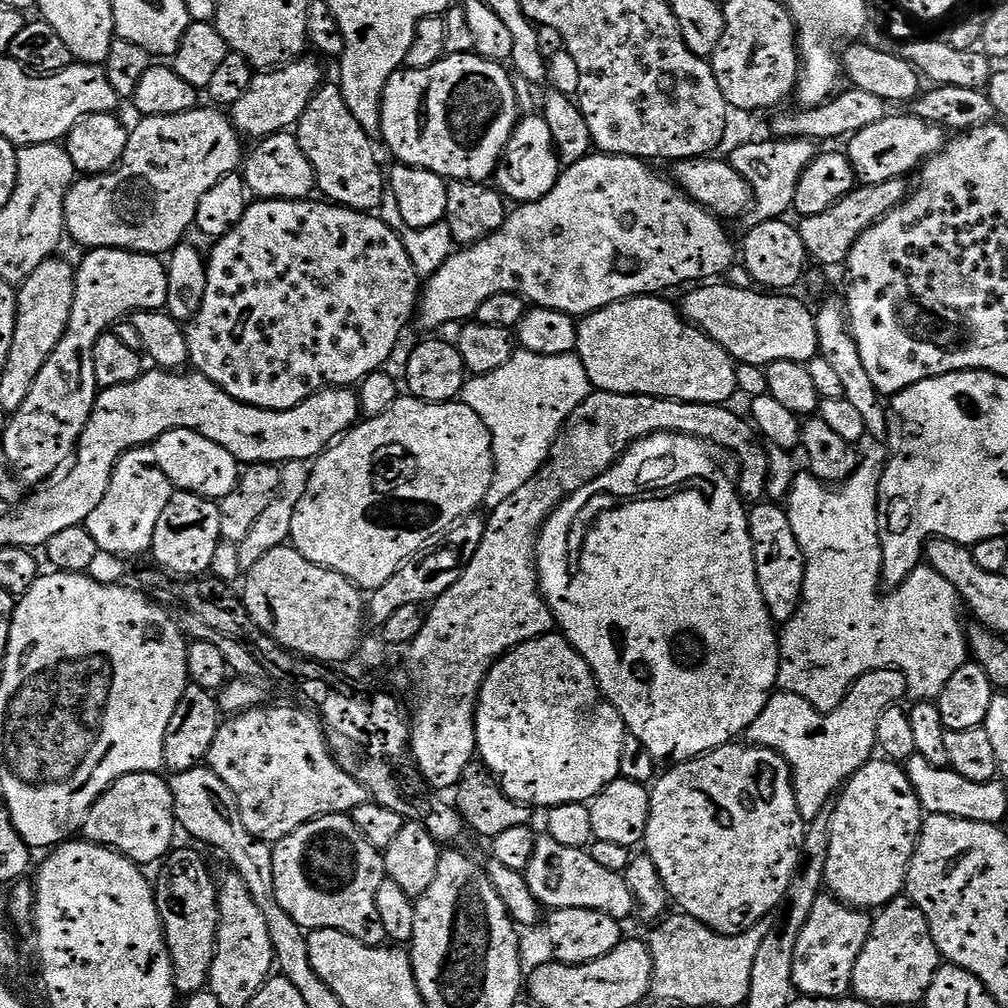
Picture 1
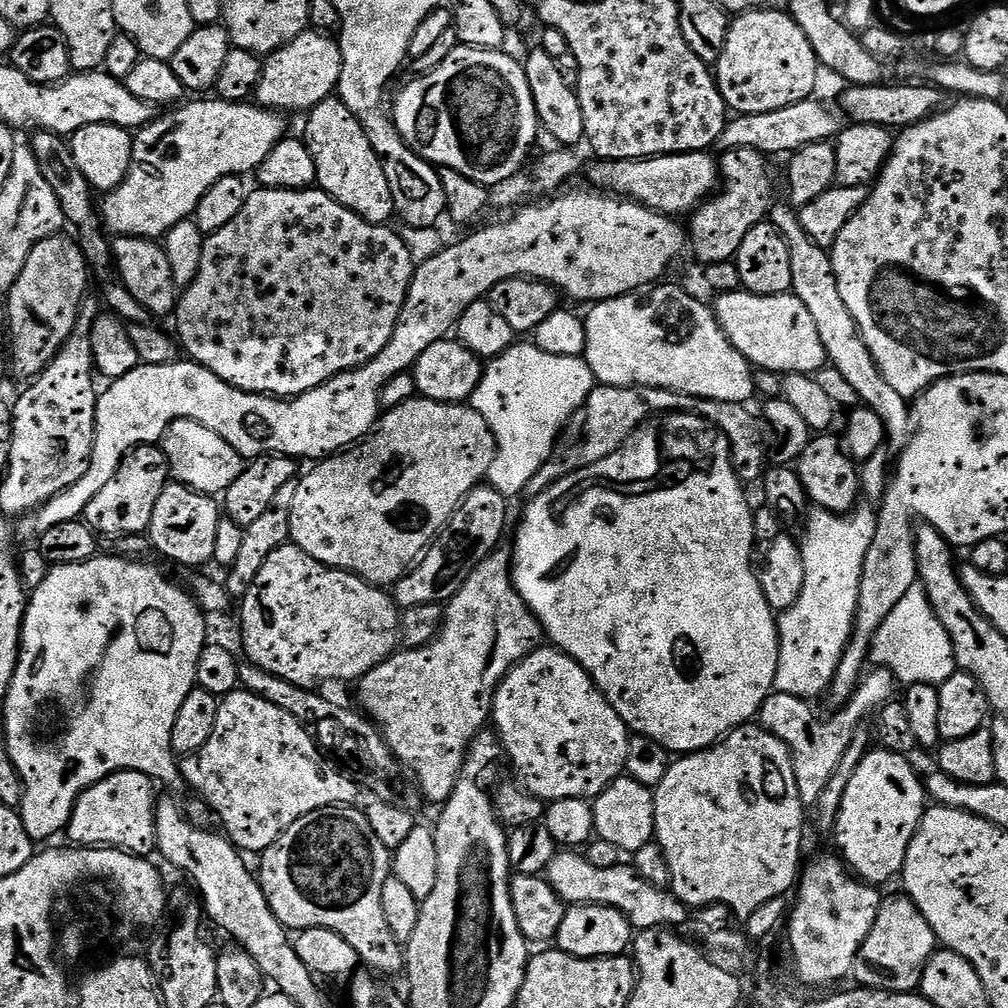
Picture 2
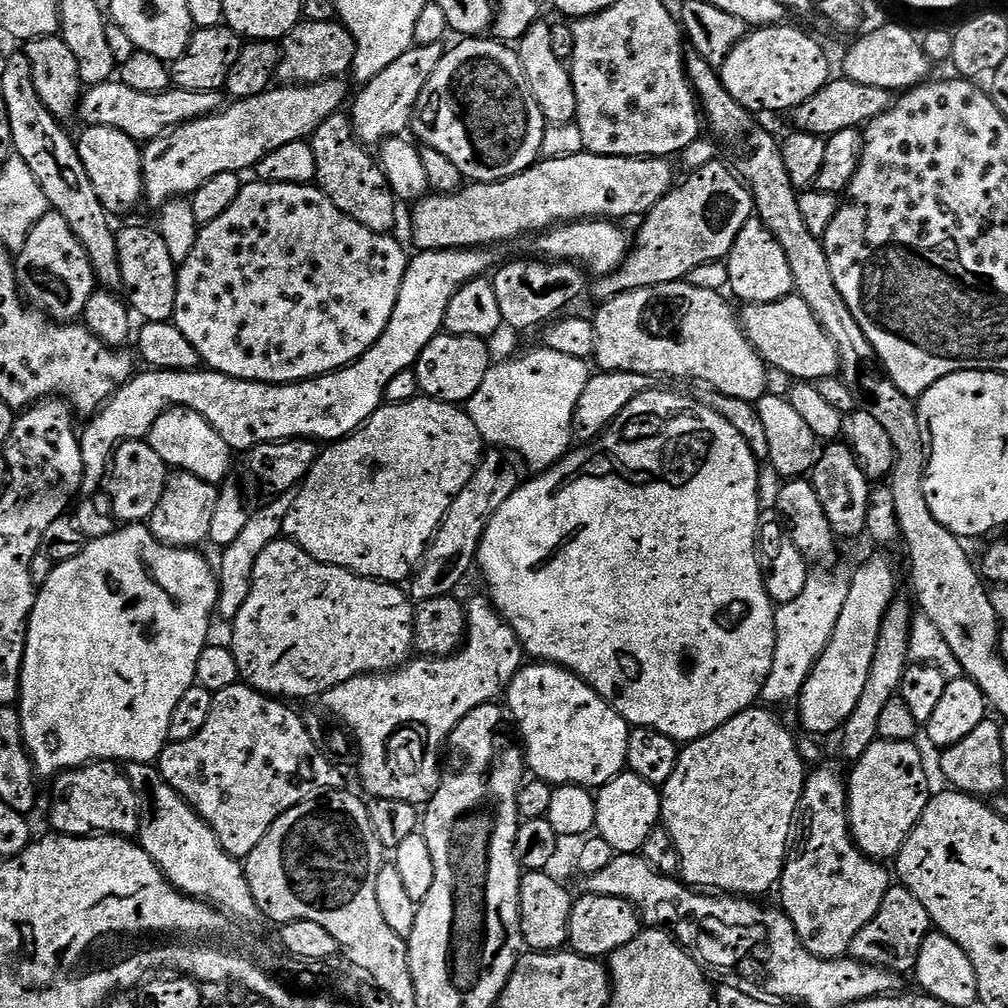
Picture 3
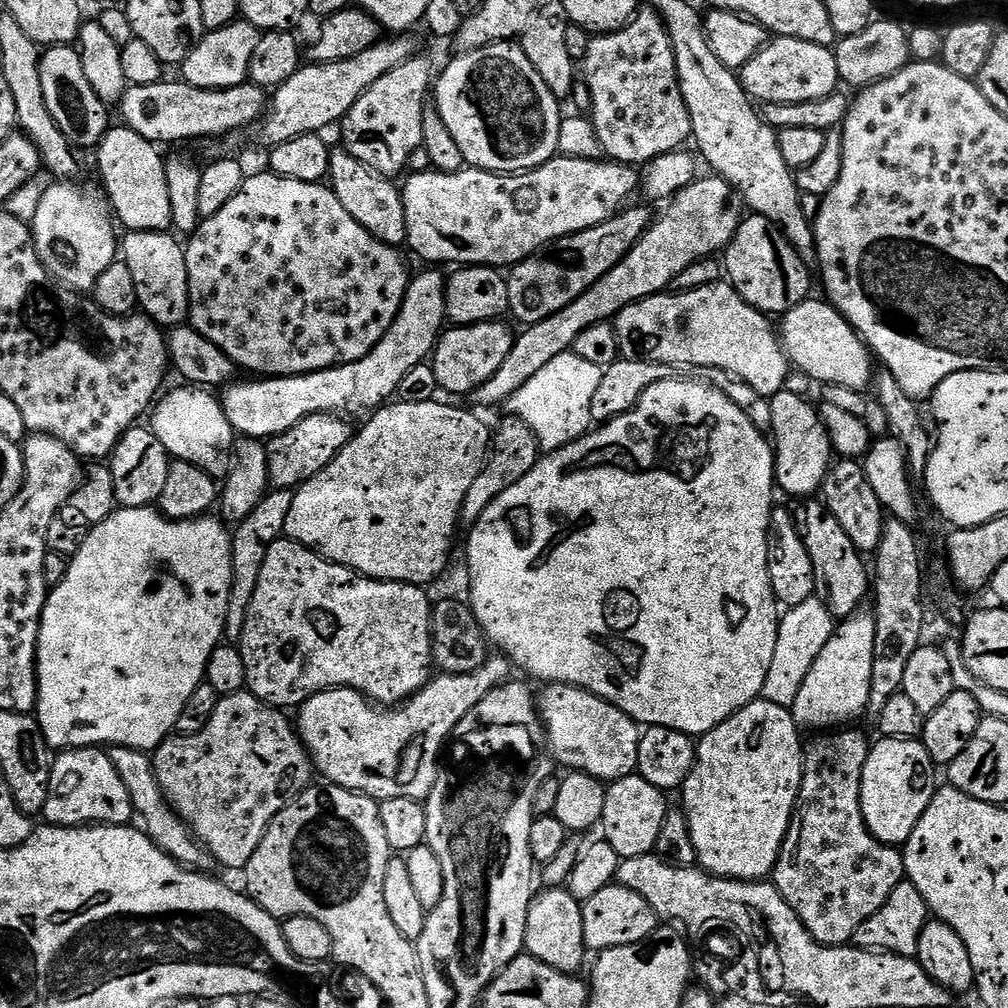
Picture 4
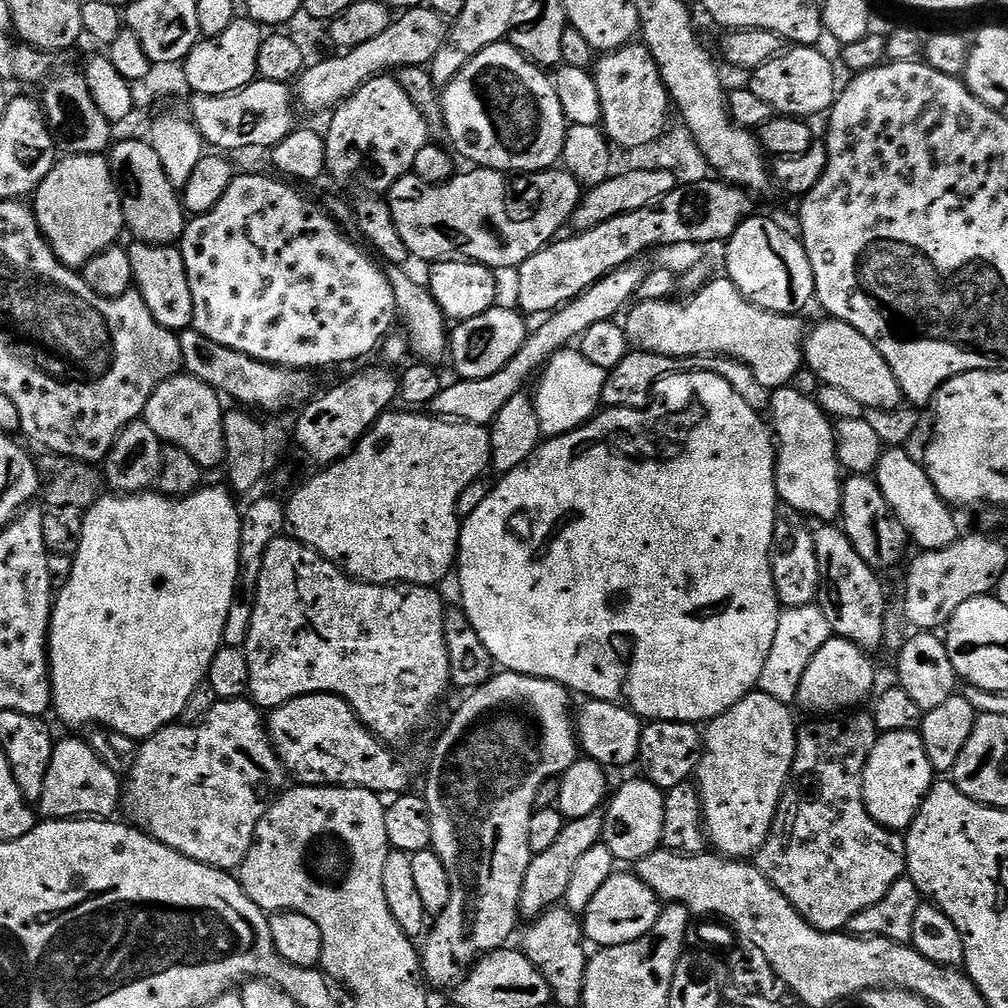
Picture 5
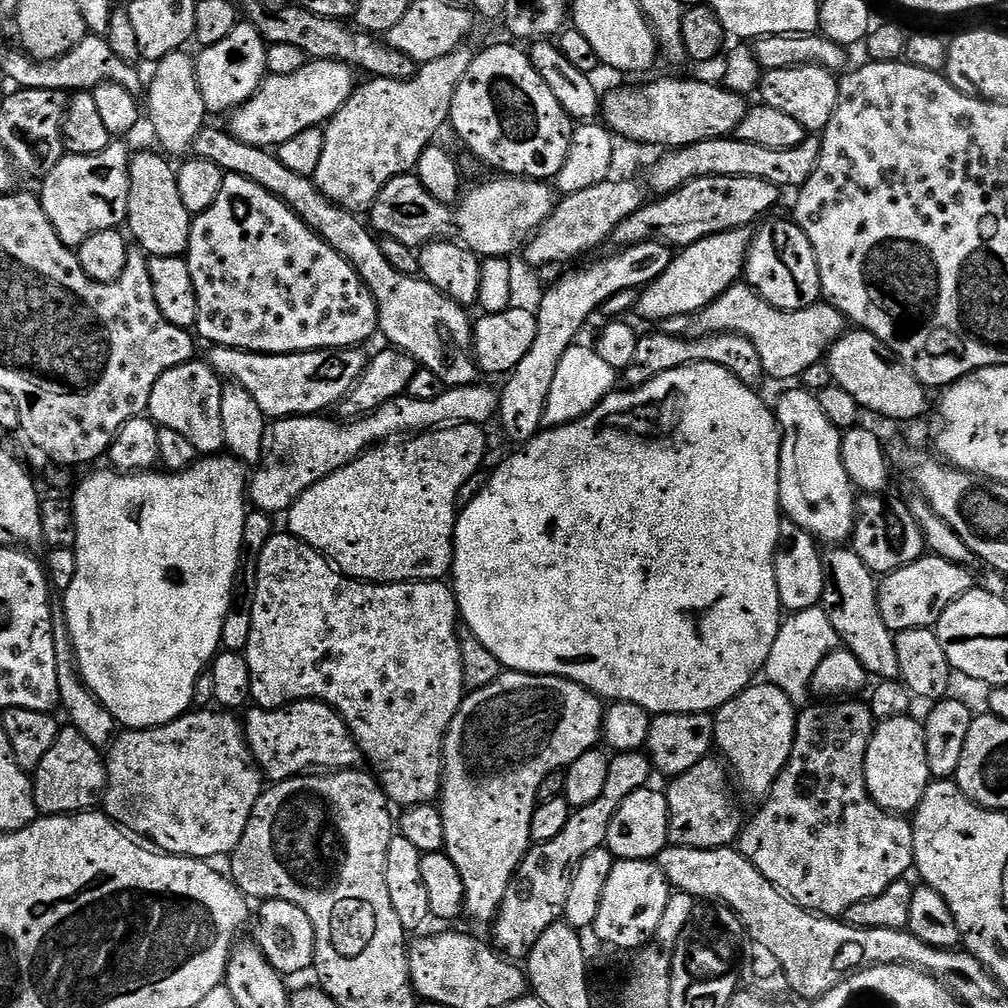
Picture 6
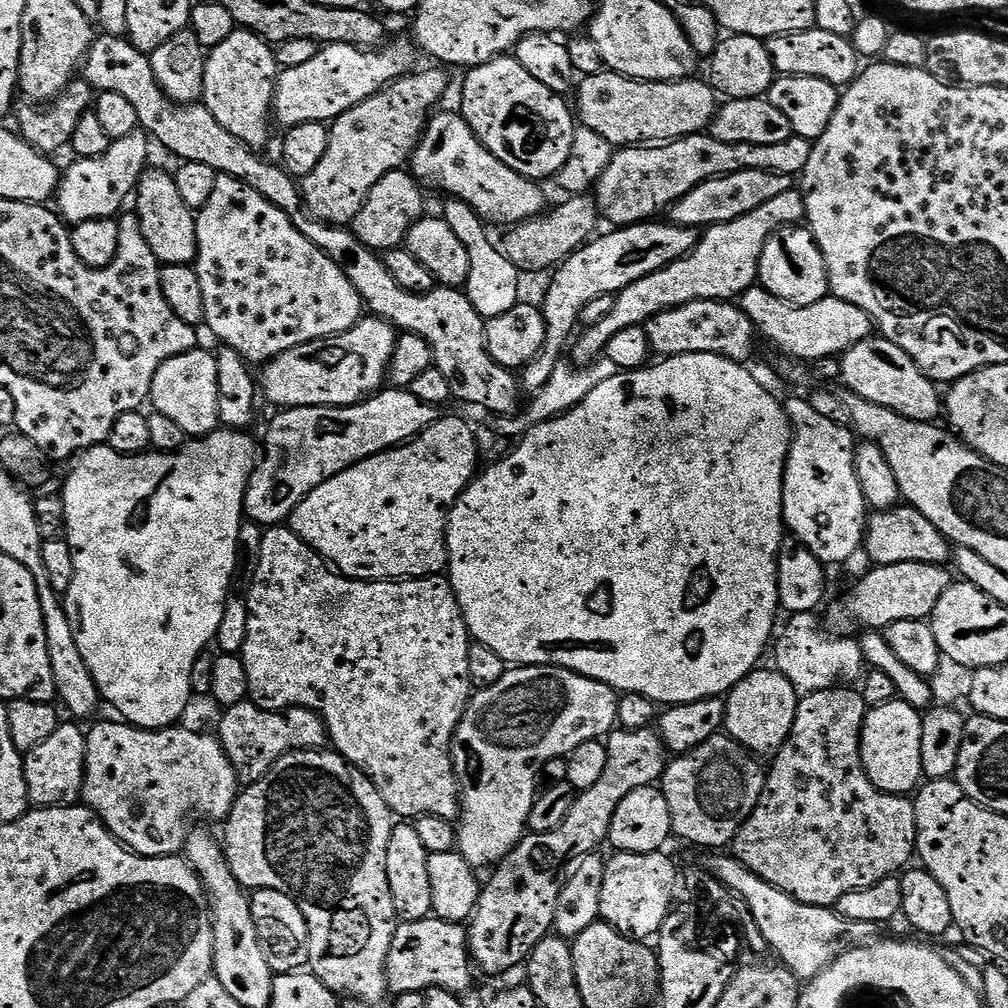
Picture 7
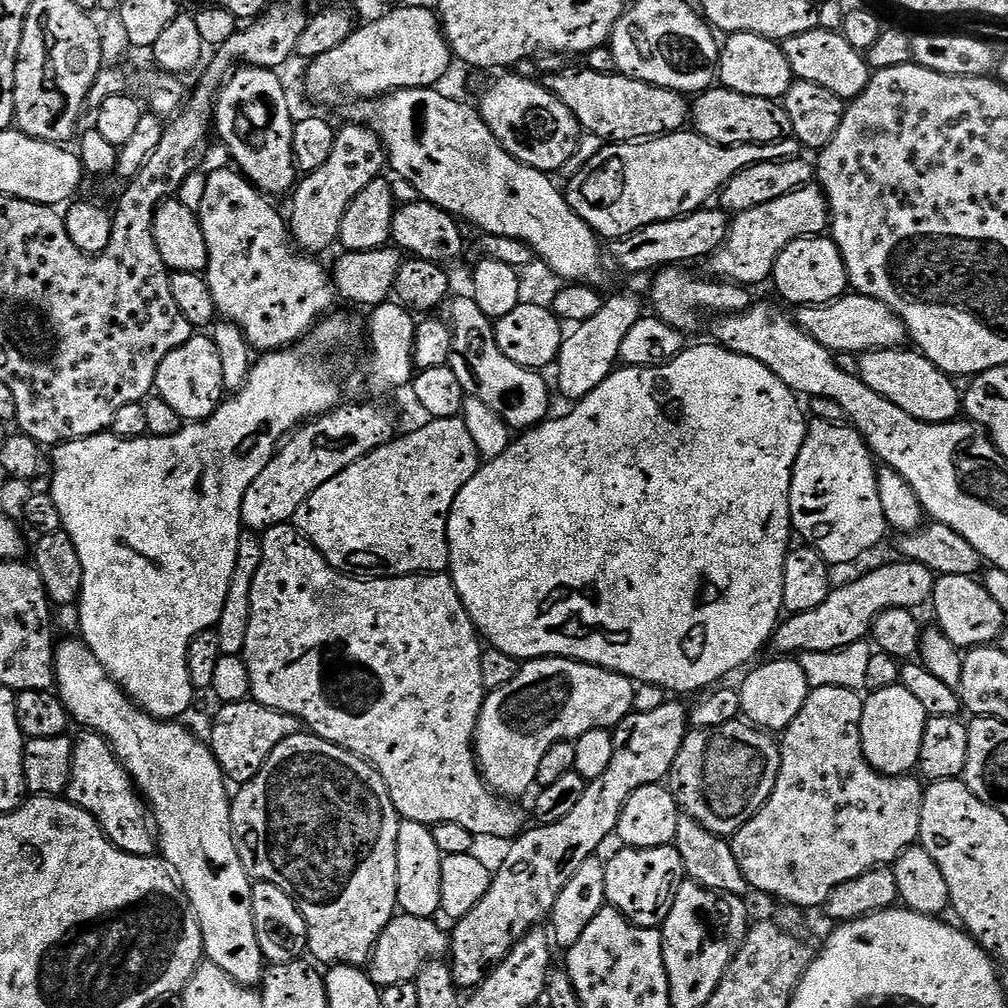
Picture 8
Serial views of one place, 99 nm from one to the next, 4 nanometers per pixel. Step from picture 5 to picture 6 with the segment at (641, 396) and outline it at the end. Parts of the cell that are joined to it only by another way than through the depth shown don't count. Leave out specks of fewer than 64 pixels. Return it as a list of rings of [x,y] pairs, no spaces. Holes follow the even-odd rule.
[[[657,330],[649,336],[640,336],[638,350],[634,350],[634,364],[623,369],[622,380],[628,388],[641,388],[646,382],[650,382],[658,374],[666,370],[681,368],[687,364],[701,364],[710,362],[730,370],[734,378],[738,378],[746,386],[759,389],[760,383],[766,380],[762,358],[758,358],[758,349],[750,338],[739,336],[734,332],[717,332],[710,336],[698,336],[689,338],[686,336],[671,336],[669,332]]]

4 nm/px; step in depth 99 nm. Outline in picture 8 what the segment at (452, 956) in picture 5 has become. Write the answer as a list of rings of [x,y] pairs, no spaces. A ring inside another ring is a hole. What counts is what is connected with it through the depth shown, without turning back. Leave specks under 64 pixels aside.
[[[545,656],[543,660],[521,663],[518,674],[507,686],[488,692],[475,728],[475,759],[479,773],[492,792],[504,798],[520,798],[533,791],[538,765],[546,750],[563,740],[575,742],[579,736],[595,728],[615,729],[617,724],[632,715],[637,685],[628,677],[583,664],[577,660],[563,660],[560,656]]]

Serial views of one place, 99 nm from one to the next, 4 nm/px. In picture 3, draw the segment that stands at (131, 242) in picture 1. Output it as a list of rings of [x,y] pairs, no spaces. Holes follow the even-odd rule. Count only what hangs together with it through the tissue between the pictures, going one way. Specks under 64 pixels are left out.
[[[343,79],[323,80],[317,84],[294,84],[291,86],[273,86],[267,92],[258,94],[254,98],[237,100],[229,103],[218,112],[191,120],[172,128],[162,136],[155,136],[143,145],[144,157],[144,200],[152,203],[156,210],[163,209],[170,200],[191,197],[210,178],[227,172],[247,173],[246,170],[255,169],[266,154],[278,150],[278,146],[287,146],[290,142],[308,140],[326,118],[345,106],[344,99],[348,96],[348,88]]]

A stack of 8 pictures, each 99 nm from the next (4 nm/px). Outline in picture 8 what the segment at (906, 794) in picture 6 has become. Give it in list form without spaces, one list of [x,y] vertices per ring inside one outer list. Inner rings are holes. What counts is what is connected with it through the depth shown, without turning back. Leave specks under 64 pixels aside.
[[[900,683],[889,688],[877,688],[871,695],[864,700],[860,719],[864,757],[872,769],[883,776],[907,776],[919,765],[922,734],[928,725],[929,716],[922,702],[918,702],[918,698],[914,698],[914,694],[910,694],[910,690],[903,688]]]

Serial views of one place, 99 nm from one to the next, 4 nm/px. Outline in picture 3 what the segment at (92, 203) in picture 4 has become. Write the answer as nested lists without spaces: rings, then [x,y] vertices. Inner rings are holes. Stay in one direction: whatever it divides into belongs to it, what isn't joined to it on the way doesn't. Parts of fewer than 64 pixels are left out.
[[[51,210],[36,223],[34,230],[30,230],[27,242],[19,249],[18,268],[21,291],[27,301],[57,323],[77,321],[98,286],[90,258],[70,228],[70,222],[66,222],[62,214]],[[38,270],[50,274],[55,280],[42,280]]]

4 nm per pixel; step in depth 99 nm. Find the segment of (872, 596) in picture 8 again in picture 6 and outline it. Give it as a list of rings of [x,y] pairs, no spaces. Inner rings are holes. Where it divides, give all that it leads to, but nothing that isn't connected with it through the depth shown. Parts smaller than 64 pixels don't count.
[[[925,554],[914,563],[887,573],[879,585],[880,613],[893,634],[915,628],[935,629],[938,618],[946,614],[946,606],[974,586],[971,567],[955,564],[941,556]]]

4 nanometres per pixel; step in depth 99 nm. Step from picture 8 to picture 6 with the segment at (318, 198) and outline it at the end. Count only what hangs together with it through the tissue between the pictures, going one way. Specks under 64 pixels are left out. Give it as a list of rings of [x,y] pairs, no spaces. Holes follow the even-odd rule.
[[[461,46],[442,58],[434,58],[434,62],[419,65],[411,80],[372,78],[367,81],[369,84],[361,83],[346,106],[342,106],[342,110],[338,110],[335,118],[328,121],[324,128],[322,158],[318,161],[314,177],[318,190],[322,190],[330,202],[346,210],[357,214],[367,213],[391,180],[409,175],[415,169],[423,152],[437,139],[435,136],[439,134],[440,127],[449,123],[456,88],[462,82],[466,70],[470,70],[473,59],[474,52],[468,46]]]

